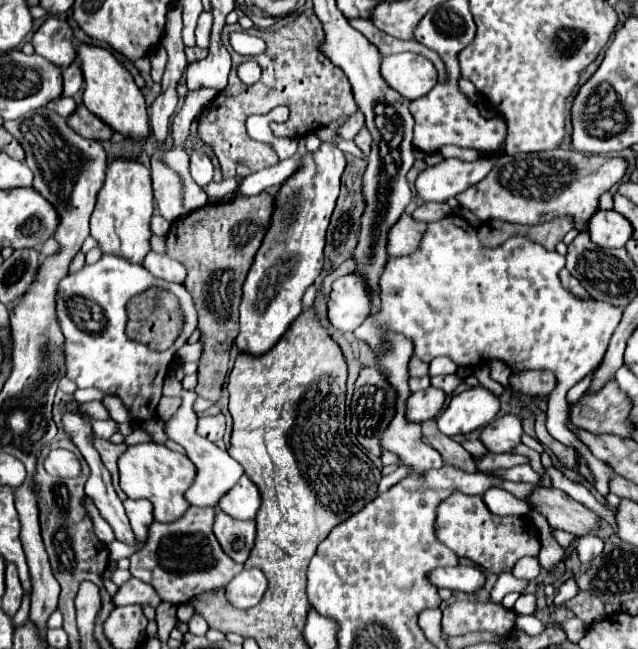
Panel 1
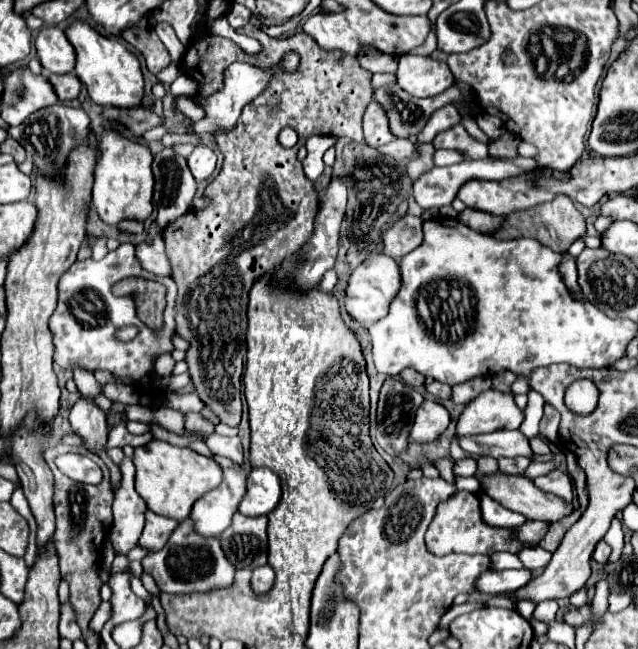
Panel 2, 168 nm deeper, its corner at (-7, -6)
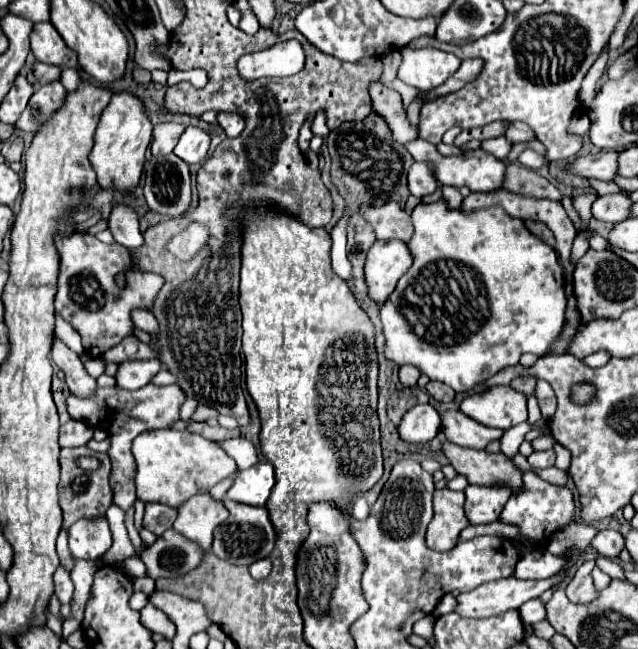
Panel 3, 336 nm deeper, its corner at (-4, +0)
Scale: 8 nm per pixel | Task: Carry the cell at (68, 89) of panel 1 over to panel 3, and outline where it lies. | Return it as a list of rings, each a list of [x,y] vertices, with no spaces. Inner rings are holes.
[[[37,63],[35,65],[35,79],[45,85],[45,83],[53,83],[53,81],[59,81],[61,79],[61,67],[55,67],[55,65],[47,65],[47,63]]]

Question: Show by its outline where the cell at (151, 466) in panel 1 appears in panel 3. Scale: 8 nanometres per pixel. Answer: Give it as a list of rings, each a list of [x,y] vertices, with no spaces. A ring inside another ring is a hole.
[[[157,429],[141,433],[133,441],[133,457],[137,463],[137,497],[143,503],[163,503],[169,507],[179,507],[189,497],[207,493],[221,479],[237,471],[235,461],[225,455],[217,443],[207,441],[201,435],[193,435],[189,431]]]

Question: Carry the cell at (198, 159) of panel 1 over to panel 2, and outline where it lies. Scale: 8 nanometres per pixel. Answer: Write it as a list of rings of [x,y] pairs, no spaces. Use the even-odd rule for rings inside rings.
[[[196,145],[194,151],[186,157],[186,161],[188,161],[188,167],[196,181],[208,179],[216,169],[216,155],[212,149],[208,149],[204,145]]]

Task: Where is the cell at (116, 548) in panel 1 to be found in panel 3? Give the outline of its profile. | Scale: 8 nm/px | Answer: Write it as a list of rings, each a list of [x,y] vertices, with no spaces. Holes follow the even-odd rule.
[[[147,503],[145,505],[145,517],[143,517],[143,527],[149,529],[155,535],[161,535],[167,531],[173,521],[177,519],[177,511],[167,505],[157,505],[157,503]]]

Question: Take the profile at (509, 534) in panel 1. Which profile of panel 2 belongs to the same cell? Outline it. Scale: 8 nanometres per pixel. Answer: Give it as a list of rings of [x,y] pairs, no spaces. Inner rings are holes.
[[[456,491],[450,499],[436,507],[436,515],[426,531],[426,547],[434,555],[450,555],[450,553],[482,553],[492,555],[496,551],[510,551],[518,553],[524,545],[512,537],[510,529],[496,529],[482,521],[480,517],[480,501],[474,493]]]

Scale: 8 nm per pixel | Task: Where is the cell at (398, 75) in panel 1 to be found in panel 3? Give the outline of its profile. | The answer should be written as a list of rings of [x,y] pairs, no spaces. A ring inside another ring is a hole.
[[[401,49],[403,61],[399,67],[399,79],[415,89],[429,91],[439,87],[447,77],[455,73],[461,61],[453,53],[445,53],[439,49]]]

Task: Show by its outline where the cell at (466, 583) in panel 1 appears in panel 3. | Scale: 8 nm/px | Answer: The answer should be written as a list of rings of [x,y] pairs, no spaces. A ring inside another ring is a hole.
[[[535,549],[529,555],[523,555],[515,567],[513,577],[517,579],[547,579],[563,569],[563,559],[551,555],[547,549]]]

